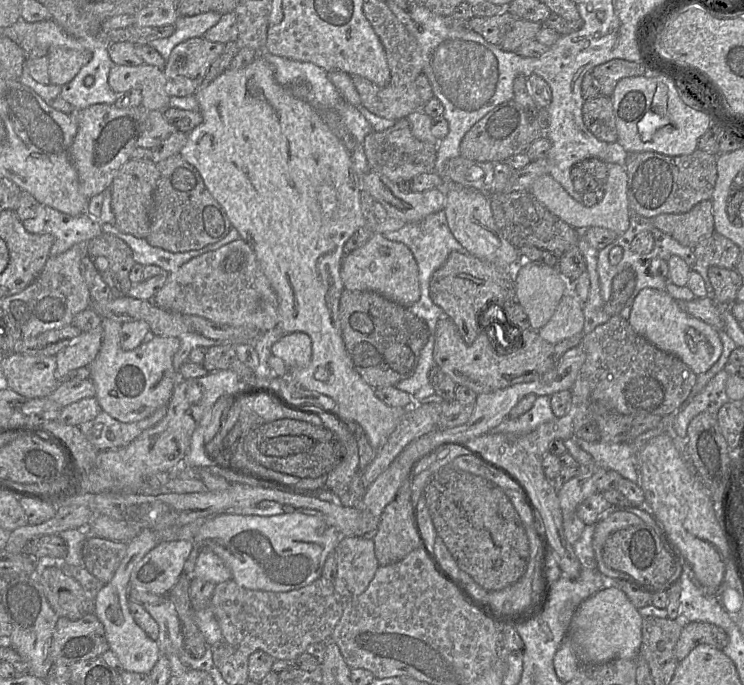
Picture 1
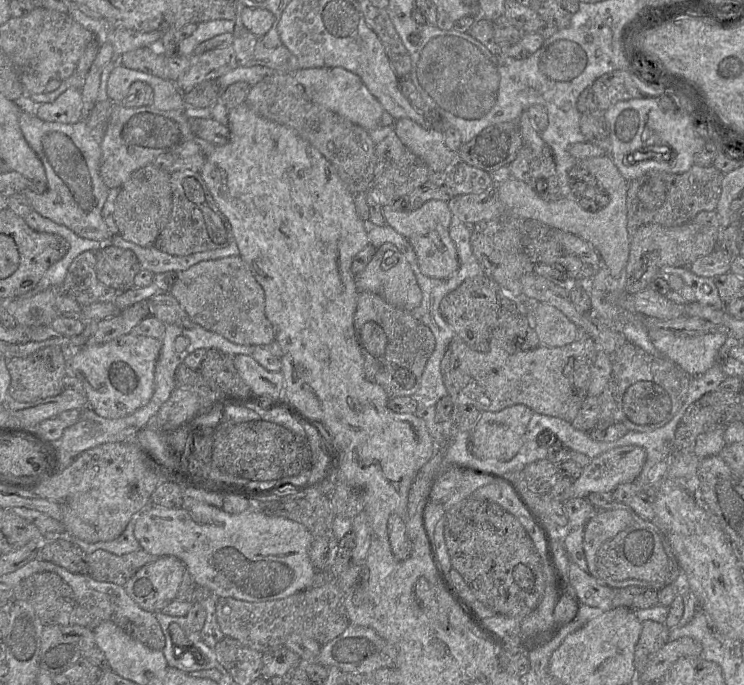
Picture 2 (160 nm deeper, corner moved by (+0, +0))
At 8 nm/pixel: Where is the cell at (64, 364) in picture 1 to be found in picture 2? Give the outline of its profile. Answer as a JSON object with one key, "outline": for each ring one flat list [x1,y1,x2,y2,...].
{"outline":[[146,300,137,302,122,310,118,315,97,322,97,330,87,339,84,346,103,344,129,334,148,316,150,312]]}

